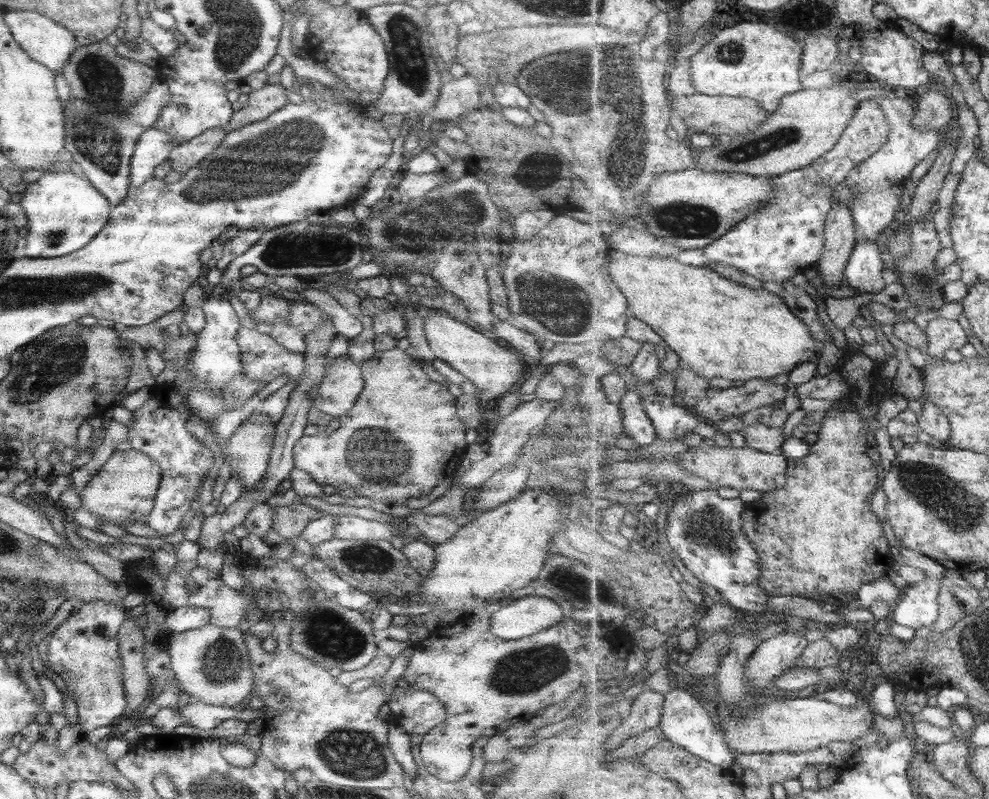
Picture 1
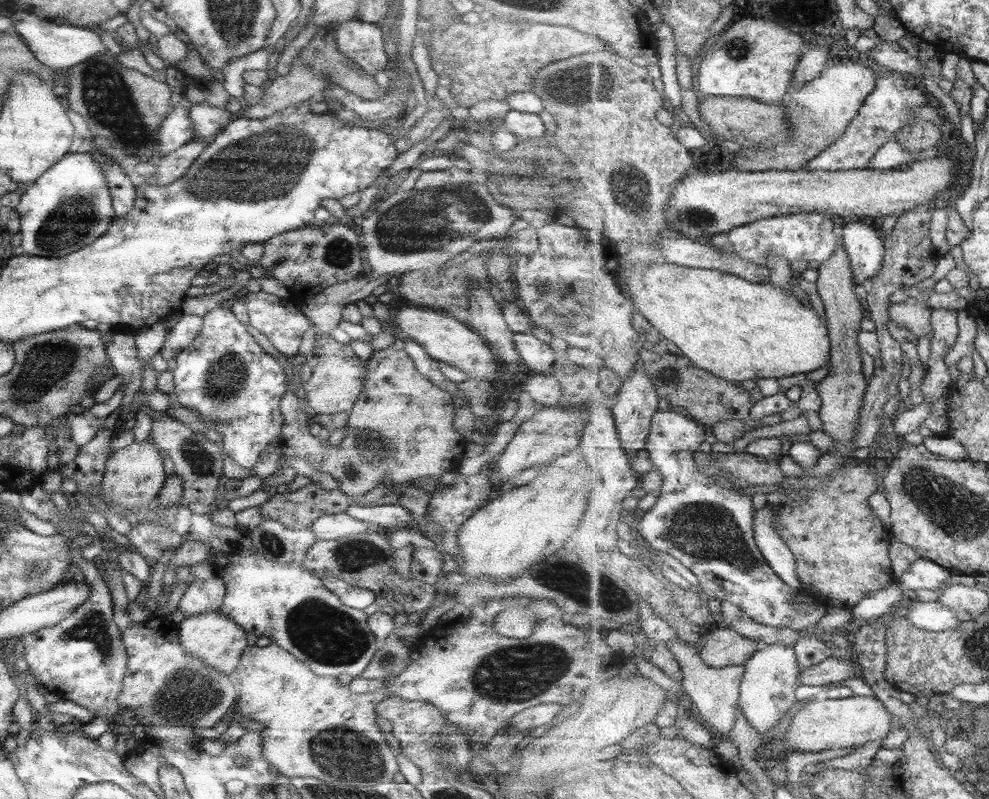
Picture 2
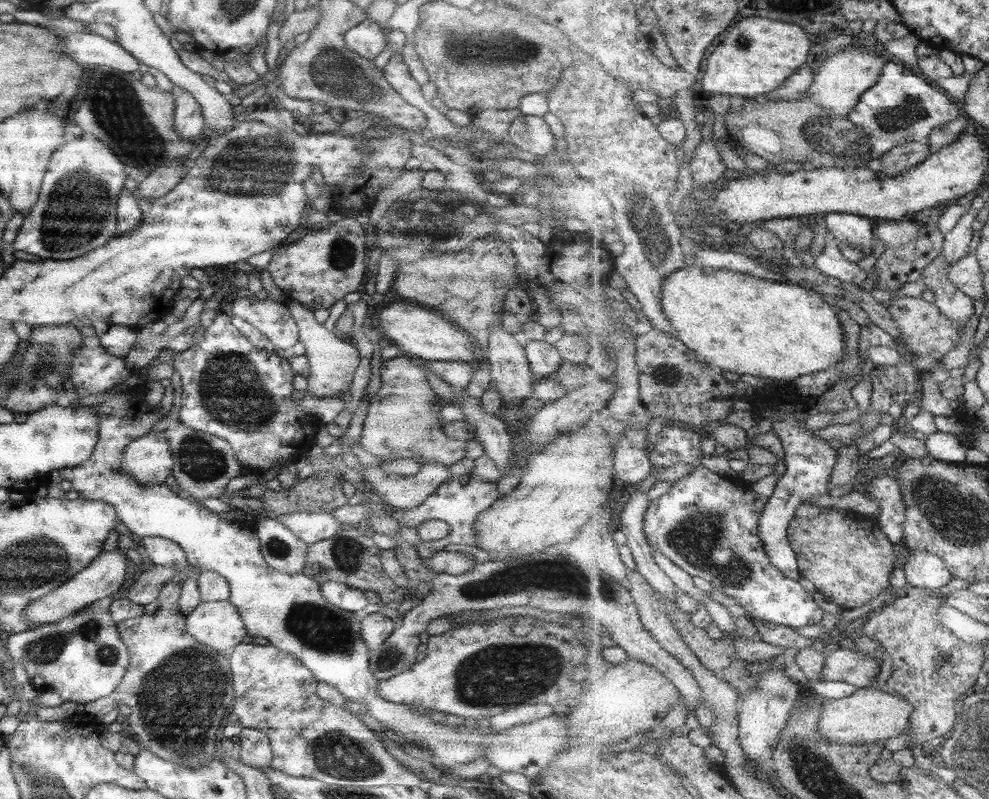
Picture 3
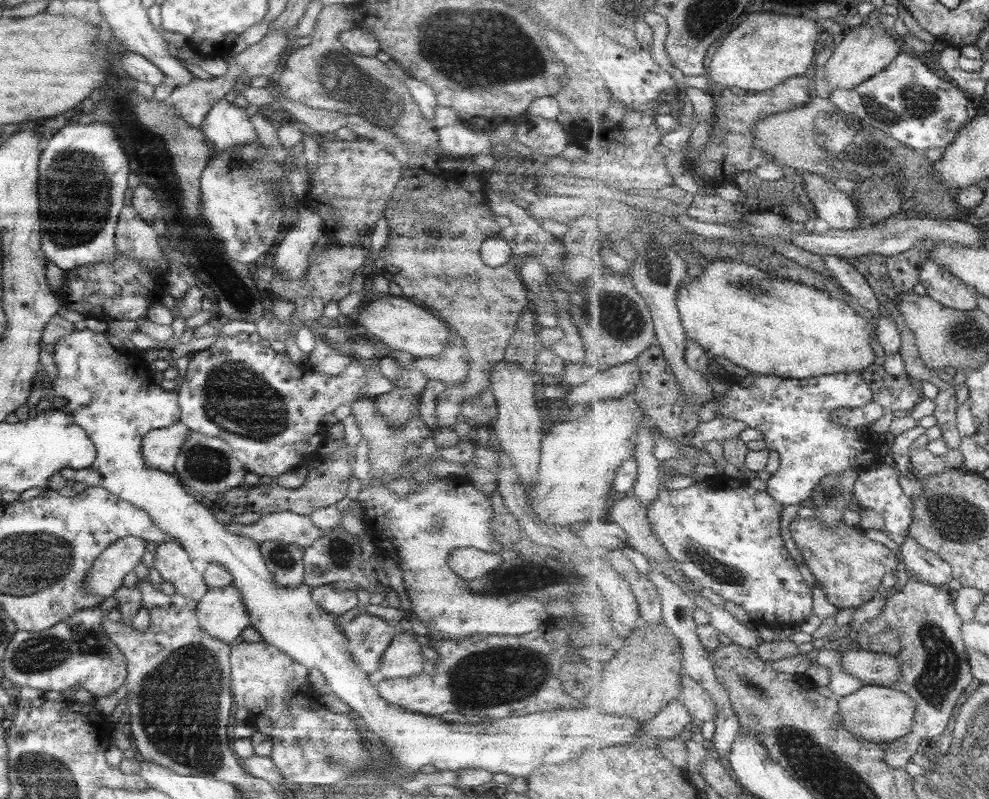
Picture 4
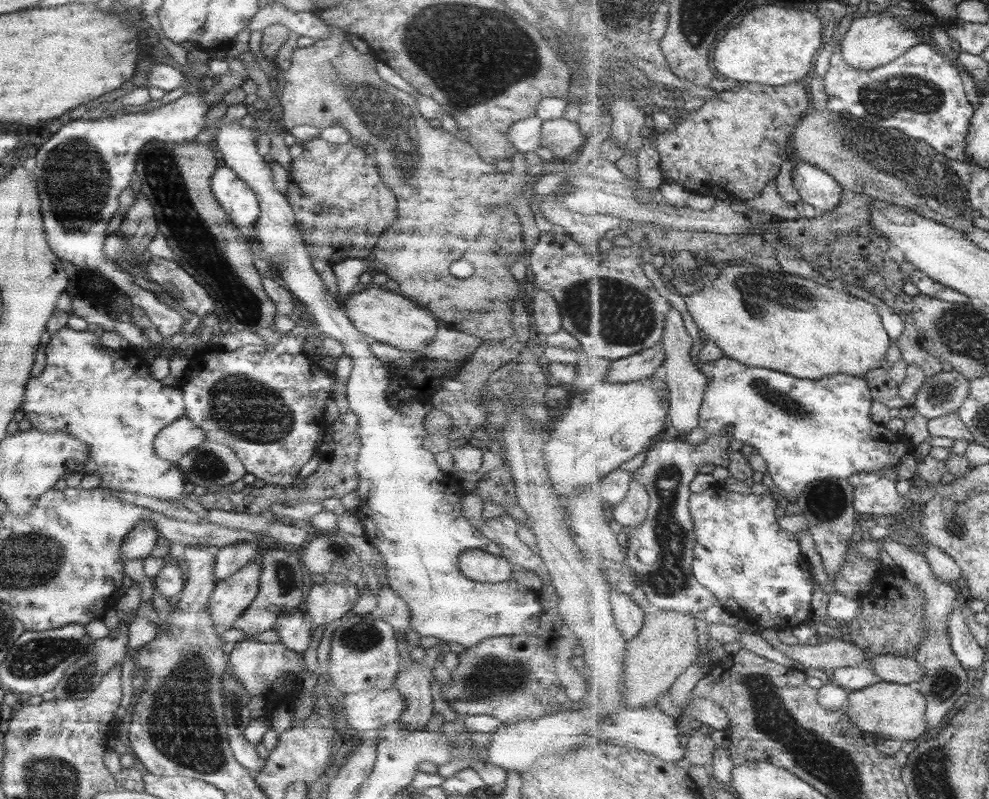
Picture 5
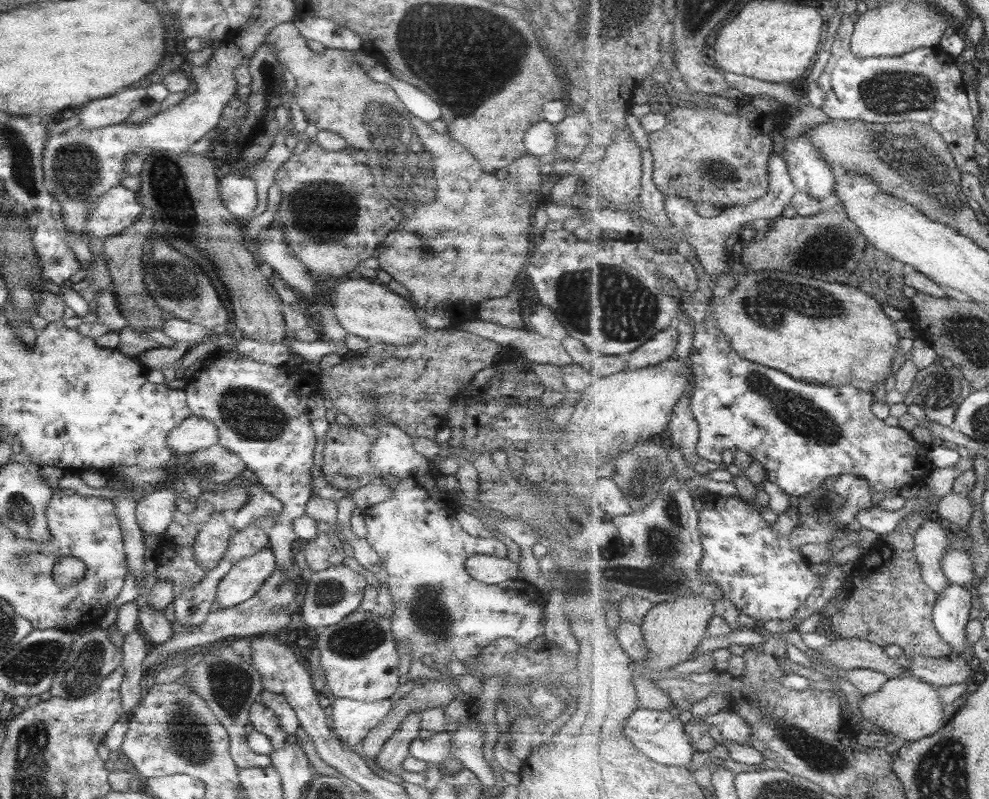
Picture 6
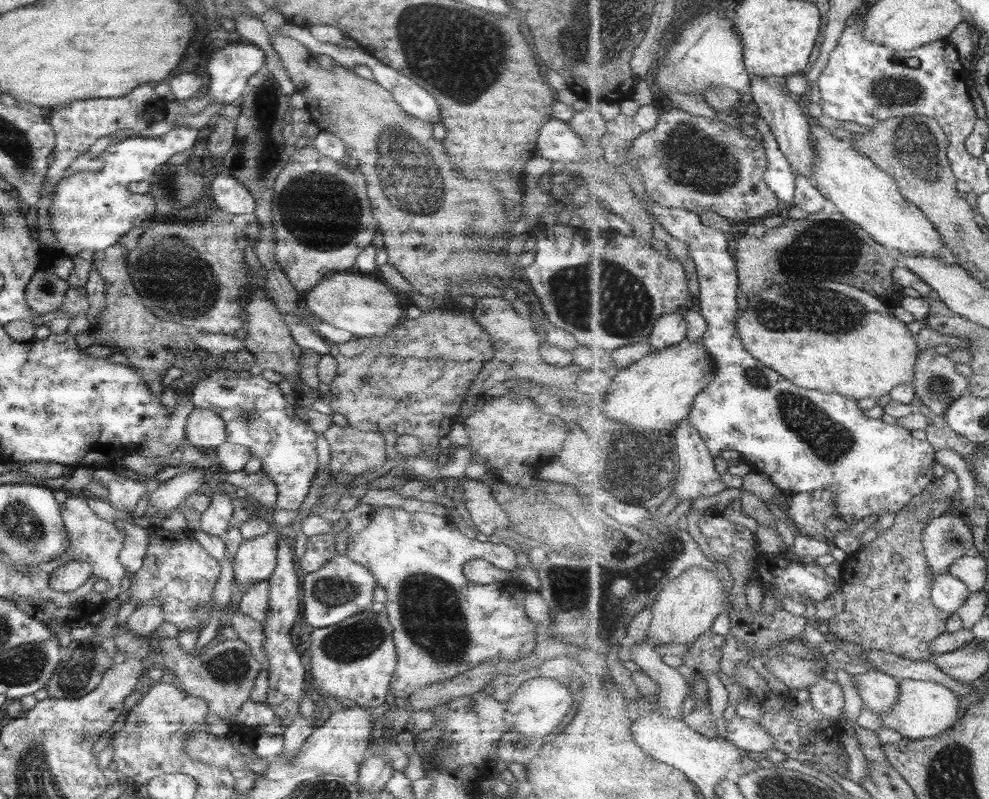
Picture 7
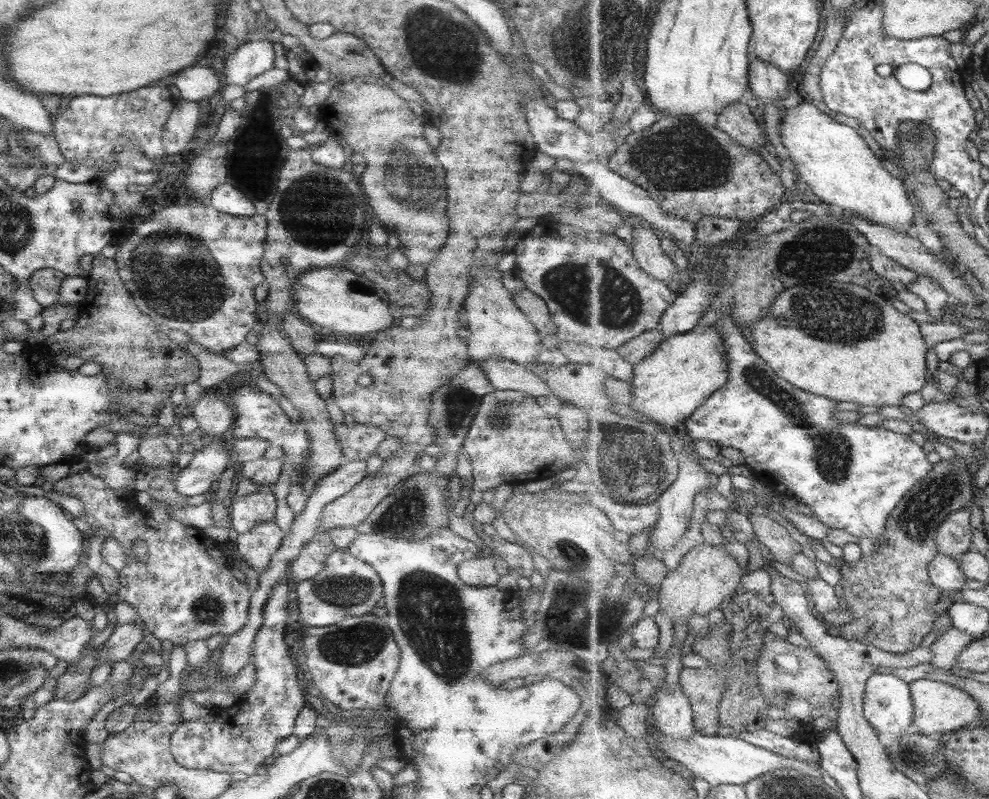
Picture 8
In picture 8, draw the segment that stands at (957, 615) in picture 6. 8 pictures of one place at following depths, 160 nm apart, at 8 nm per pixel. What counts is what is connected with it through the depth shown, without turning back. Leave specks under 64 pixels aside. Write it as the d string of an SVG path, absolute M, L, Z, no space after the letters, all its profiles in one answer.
M938 554L930 564L930 578L942 592L961 592L967 589L968 578L959 566L959 559L945 554Z

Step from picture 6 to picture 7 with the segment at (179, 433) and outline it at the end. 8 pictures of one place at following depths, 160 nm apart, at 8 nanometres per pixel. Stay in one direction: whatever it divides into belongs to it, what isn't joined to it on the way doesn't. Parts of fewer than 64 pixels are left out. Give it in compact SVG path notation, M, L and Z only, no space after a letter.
M193 407L186 418L184 438L199 451L203 448L211 451L226 439L224 422L215 413L208 411L207 409Z

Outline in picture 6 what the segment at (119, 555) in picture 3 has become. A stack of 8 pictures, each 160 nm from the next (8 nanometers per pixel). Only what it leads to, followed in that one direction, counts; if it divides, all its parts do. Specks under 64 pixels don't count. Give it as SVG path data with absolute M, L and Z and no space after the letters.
M174 487L157 488L146 491L136 502L135 522L141 530L142 536L162 536L168 524L172 521L171 515L176 510L175 497L178 489Z

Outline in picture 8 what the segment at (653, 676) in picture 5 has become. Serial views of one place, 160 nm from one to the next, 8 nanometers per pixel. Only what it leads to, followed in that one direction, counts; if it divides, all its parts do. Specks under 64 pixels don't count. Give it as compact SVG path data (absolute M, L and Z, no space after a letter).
M701 544L689 552L677 570L664 578L658 593L659 610L665 612L672 623L688 622L691 615L709 614L732 598L743 582L743 568L722 546Z

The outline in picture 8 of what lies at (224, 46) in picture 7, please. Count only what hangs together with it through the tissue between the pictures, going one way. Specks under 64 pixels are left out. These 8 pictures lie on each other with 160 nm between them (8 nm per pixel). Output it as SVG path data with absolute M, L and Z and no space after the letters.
M251 40L240 43L223 64L225 85L244 87L249 80L273 67L272 43L265 40Z

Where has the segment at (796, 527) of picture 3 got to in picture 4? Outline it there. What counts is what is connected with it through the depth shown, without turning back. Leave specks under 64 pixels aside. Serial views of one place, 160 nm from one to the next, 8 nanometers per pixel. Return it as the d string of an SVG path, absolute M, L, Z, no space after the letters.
M796 516L790 523L790 533L798 550L803 555L805 569L809 569L826 593L828 601L838 609L862 607L866 602L873 601L881 591L881 580L885 574L896 572L901 565L901 558L897 554L879 544L872 542L863 535L863 530L858 526L847 526L844 522L837 523L837 527L823 527L817 519L805 519Z

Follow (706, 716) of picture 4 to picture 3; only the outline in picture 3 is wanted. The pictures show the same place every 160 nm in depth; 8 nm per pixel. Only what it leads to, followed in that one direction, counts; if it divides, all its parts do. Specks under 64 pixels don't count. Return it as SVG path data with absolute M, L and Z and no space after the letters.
M551 548L546 552L533 552L521 558L509 558L499 562L483 562L473 564L473 568L452 576L436 573L431 578L431 592L422 600L415 603L411 609L402 614L395 630L383 641L379 648L369 653L368 668L371 674L383 680L395 676L401 671L408 670L416 658L416 648L420 643L419 634L429 620L453 611L462 610L495 610L503 606L530 606L545 612L573 614L578 625L590 629L601 627L612 628L612 638L617 644L634 652L642 664L649 664L659 669L682 692L686 699L687 708L694 714L699 704L708 707L704 702L704 690L692 670L686 668L673 654L670 654L661 643L644 627L641 622L638 606L636 605L629 586L621 585L608 567L585 566L575 548Z

